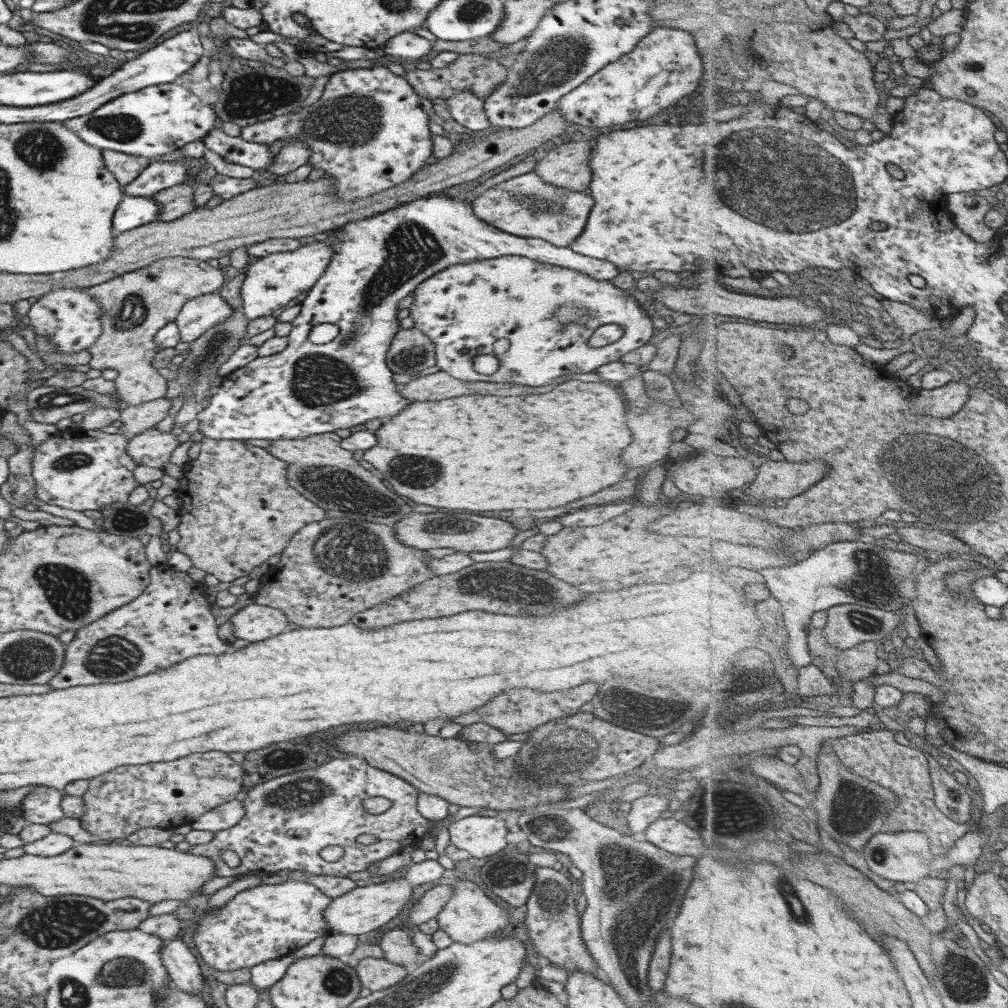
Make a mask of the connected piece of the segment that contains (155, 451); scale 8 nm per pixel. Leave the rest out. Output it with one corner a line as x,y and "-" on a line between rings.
151,427
128,439
125,451
131,457
131,461
135,461
135,466
161,469
177,446
179,446
177,435
160,432

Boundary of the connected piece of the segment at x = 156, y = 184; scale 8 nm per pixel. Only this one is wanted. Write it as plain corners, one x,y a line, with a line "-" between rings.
201,141
184,145
183,158
171,162
155,162
148,166
129,184
121,189
125,196
149,197
173,185
180,185
185,178
191,178
203,157
204,145

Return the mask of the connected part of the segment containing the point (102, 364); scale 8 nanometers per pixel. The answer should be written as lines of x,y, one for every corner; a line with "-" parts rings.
175,256
159,259
144,268
85,288
101,307
101,334
87,348
91,355
88,365
95,370
110,368
117,371
113,379
115,393
127,407
165,396
167,380
150,364
159,350
153,341
155,333
174,322
185,301
218,292
224,283
221,269
209,266
206,261

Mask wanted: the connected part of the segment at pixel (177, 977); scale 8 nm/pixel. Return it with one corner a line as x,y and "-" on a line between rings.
179,937
163,942
161,947
161,964
172,983
187,993
200,995
203,977
199,966
189,948

